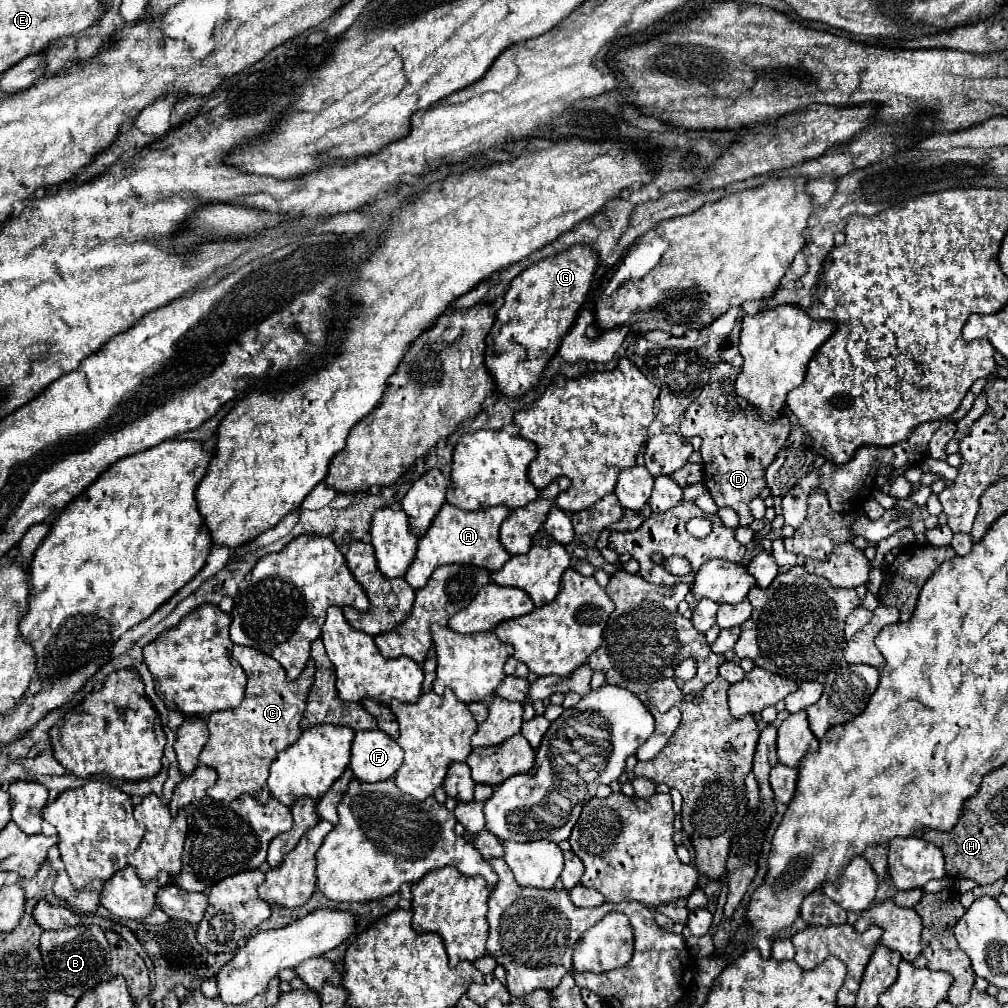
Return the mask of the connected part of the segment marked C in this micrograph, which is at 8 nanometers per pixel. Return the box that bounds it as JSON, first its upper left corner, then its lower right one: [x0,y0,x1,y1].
[199,645,315,805]

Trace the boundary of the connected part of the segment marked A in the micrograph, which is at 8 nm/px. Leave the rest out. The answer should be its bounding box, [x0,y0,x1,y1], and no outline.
[405,503,511,591]

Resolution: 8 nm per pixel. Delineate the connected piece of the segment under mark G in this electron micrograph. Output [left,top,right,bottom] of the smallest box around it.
[485,245,599,397]

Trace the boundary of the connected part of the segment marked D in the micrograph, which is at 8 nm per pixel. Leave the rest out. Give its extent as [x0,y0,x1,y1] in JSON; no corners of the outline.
[679,363,791,527]

